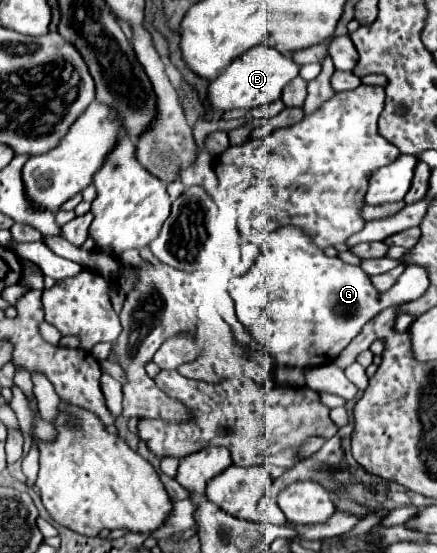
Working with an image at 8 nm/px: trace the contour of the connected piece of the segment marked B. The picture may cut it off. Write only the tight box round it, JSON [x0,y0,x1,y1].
[209,46,299,110]

